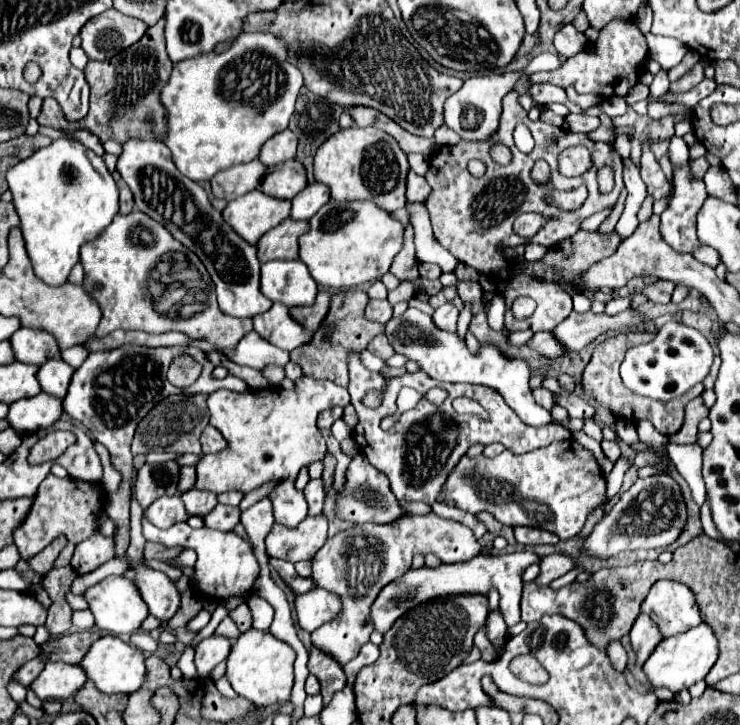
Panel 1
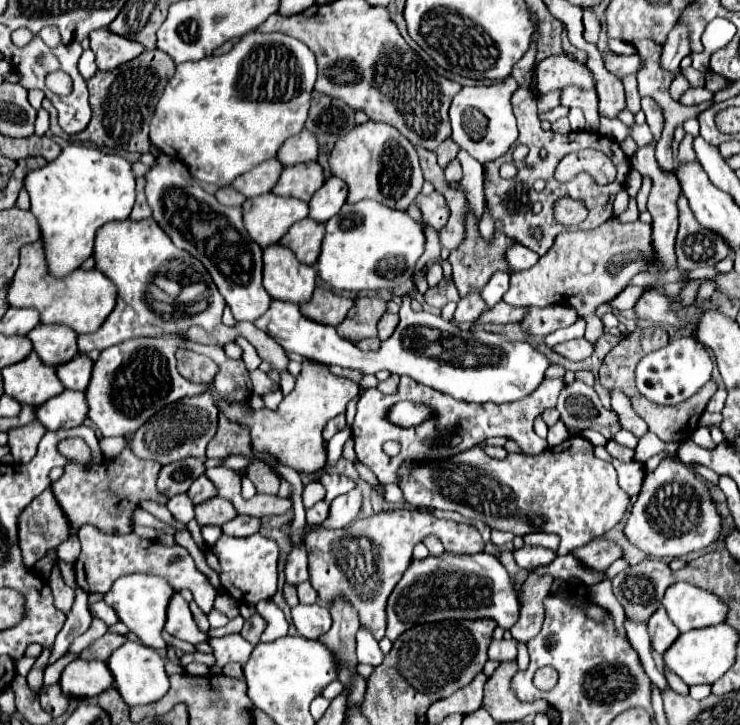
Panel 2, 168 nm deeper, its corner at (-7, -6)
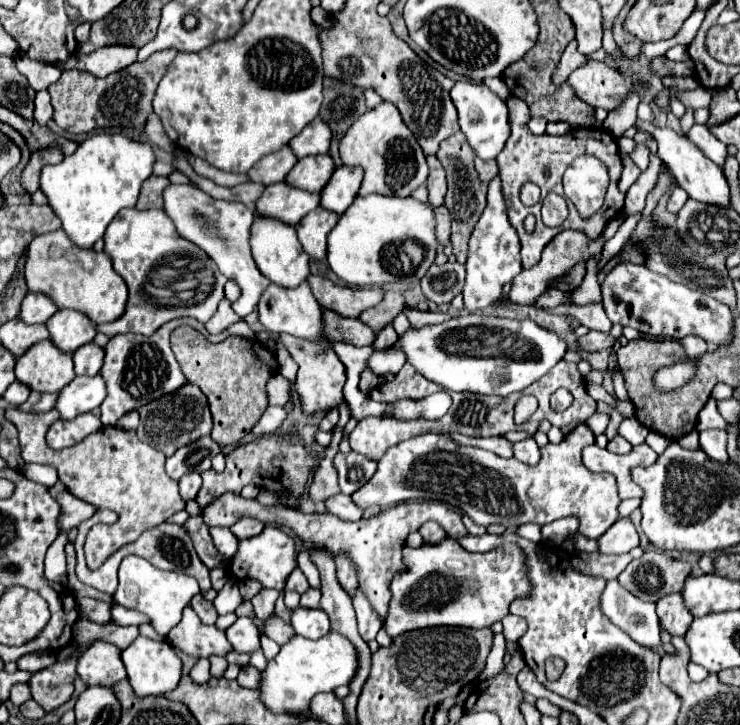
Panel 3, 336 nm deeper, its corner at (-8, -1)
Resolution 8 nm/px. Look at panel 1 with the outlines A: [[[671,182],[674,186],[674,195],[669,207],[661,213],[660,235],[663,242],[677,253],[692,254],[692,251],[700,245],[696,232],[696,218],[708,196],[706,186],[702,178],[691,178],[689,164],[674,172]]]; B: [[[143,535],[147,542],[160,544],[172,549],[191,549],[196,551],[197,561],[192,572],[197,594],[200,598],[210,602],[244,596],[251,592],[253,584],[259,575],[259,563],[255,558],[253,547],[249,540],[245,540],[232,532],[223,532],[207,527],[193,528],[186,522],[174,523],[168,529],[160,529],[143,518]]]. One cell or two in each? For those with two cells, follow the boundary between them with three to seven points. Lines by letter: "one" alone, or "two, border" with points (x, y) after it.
A: one
B: one

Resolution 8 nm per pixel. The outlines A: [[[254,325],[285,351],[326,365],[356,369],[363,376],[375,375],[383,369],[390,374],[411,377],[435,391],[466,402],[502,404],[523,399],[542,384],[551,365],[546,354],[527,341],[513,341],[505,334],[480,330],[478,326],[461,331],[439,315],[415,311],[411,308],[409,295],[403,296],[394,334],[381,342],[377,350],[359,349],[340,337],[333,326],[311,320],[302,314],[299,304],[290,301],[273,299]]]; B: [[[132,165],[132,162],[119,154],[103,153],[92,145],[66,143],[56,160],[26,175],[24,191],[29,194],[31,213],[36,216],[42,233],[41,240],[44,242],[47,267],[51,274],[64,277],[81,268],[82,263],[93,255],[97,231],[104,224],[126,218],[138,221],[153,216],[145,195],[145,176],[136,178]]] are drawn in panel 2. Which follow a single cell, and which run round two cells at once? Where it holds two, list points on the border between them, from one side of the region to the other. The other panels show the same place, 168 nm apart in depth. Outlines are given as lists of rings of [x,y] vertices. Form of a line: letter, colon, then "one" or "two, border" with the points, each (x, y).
A: one
B: two, border (137, 178), (134, 187), (136, 196), (129, 217)

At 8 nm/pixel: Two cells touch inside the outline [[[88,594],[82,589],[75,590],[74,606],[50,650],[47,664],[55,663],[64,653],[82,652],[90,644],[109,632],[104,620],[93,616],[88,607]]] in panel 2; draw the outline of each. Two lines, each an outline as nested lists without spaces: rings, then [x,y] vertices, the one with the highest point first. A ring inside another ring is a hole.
[[[82,589],[75,590],[74,606],[67,614],[64,627],[55,639],[47,664],[55,663],[64,653],[68,653],[72,640],[87,631],[92,616],[88,609],[88,597],[86,591]]]
[[[92,615],[90,626],[87,631],[72,640],[68,653],[79,654],[83,649],[86,649],[86,647],[94,643],[94,641],[97,641],[97,639],[103,637],[103,635],[107,632],[109,632],[109,627],[107,627],[106,623],[104,623],[104,620]]]

